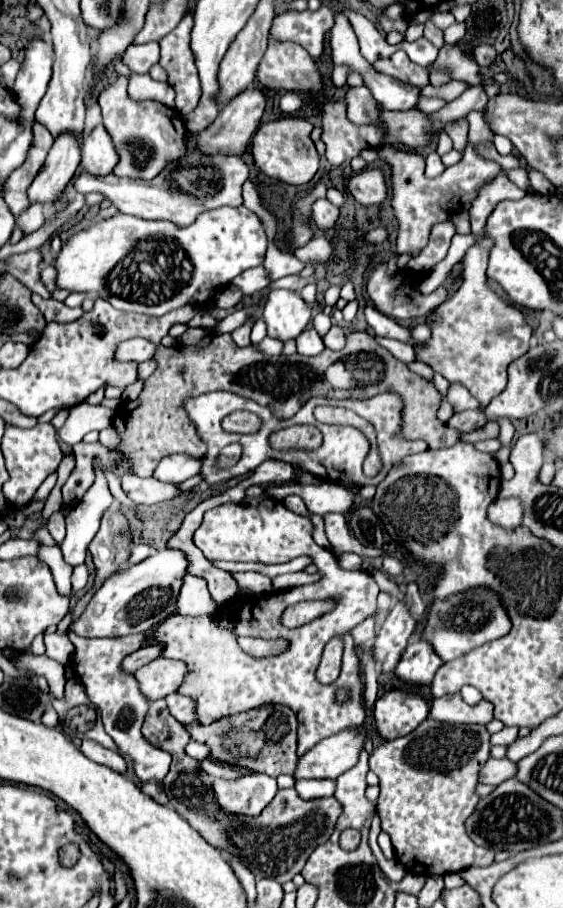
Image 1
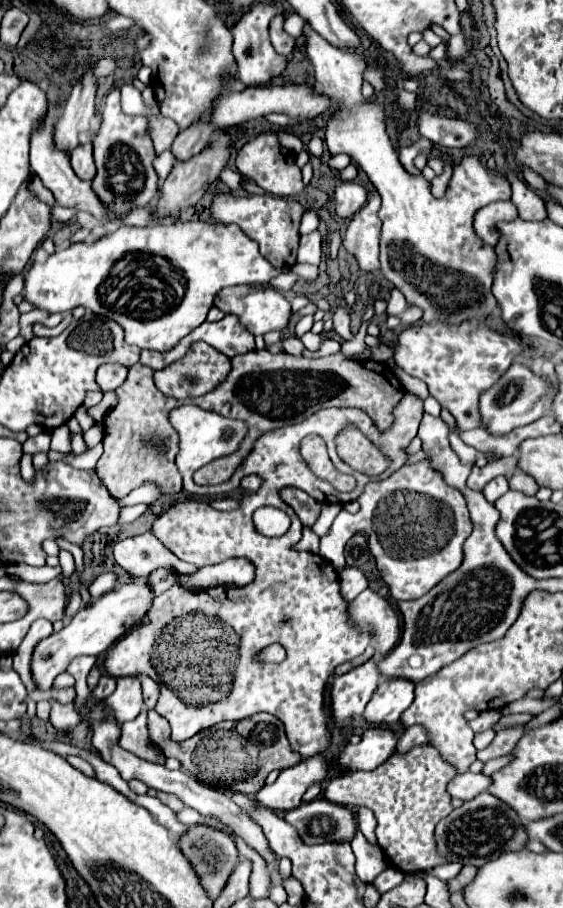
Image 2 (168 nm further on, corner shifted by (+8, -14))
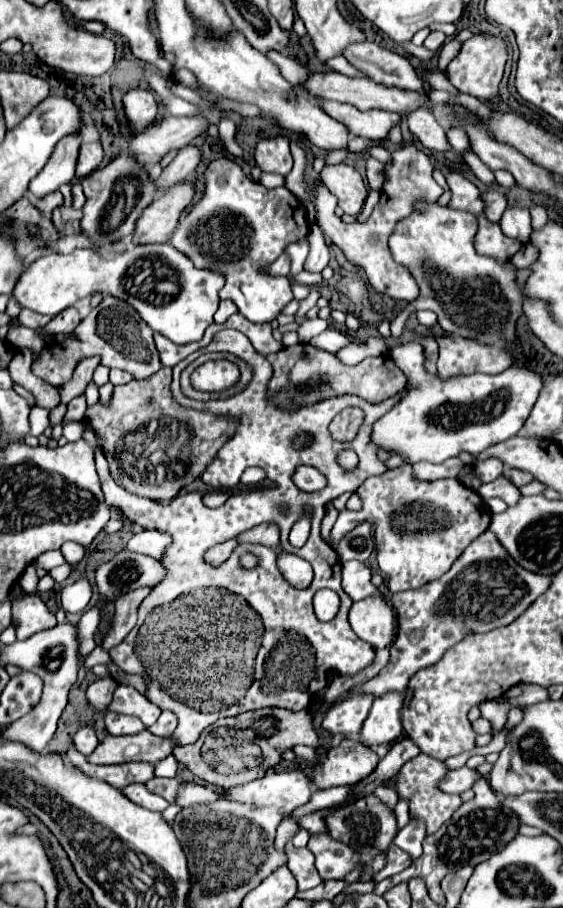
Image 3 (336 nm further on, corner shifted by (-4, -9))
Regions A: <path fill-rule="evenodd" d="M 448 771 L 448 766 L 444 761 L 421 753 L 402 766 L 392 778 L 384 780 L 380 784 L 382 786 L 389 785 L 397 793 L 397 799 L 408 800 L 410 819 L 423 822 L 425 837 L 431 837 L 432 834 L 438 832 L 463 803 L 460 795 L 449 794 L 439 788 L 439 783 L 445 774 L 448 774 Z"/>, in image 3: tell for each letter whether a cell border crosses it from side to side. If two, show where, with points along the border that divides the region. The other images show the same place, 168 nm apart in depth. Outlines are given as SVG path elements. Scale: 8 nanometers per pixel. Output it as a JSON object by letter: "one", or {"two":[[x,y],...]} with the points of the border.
{"A":"one"}

